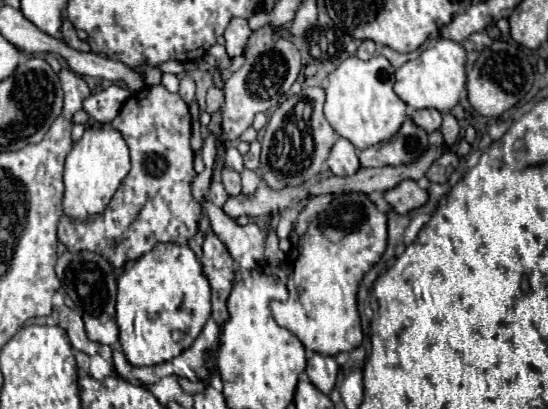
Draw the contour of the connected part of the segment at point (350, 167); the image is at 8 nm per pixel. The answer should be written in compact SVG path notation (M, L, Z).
M338 138L338 142L334 144L334 148L330 152L328 166L336 176L354 176L356 170L360 168L356 148L348 140Z

